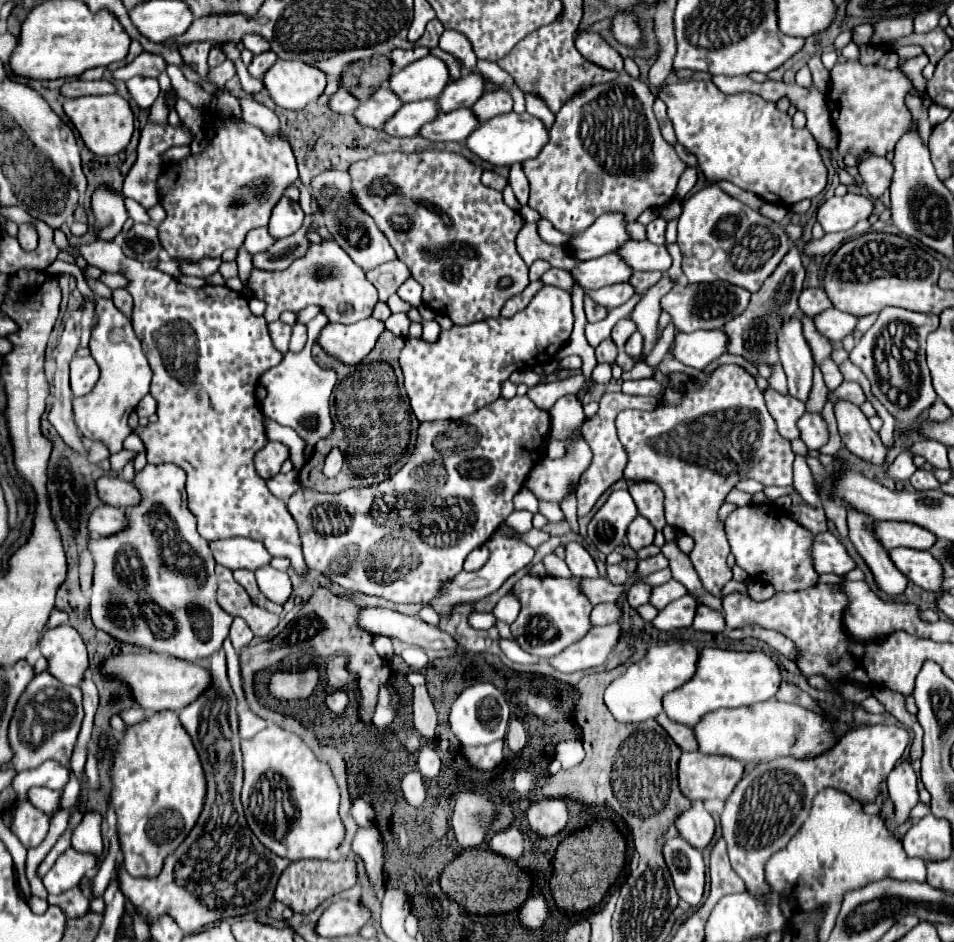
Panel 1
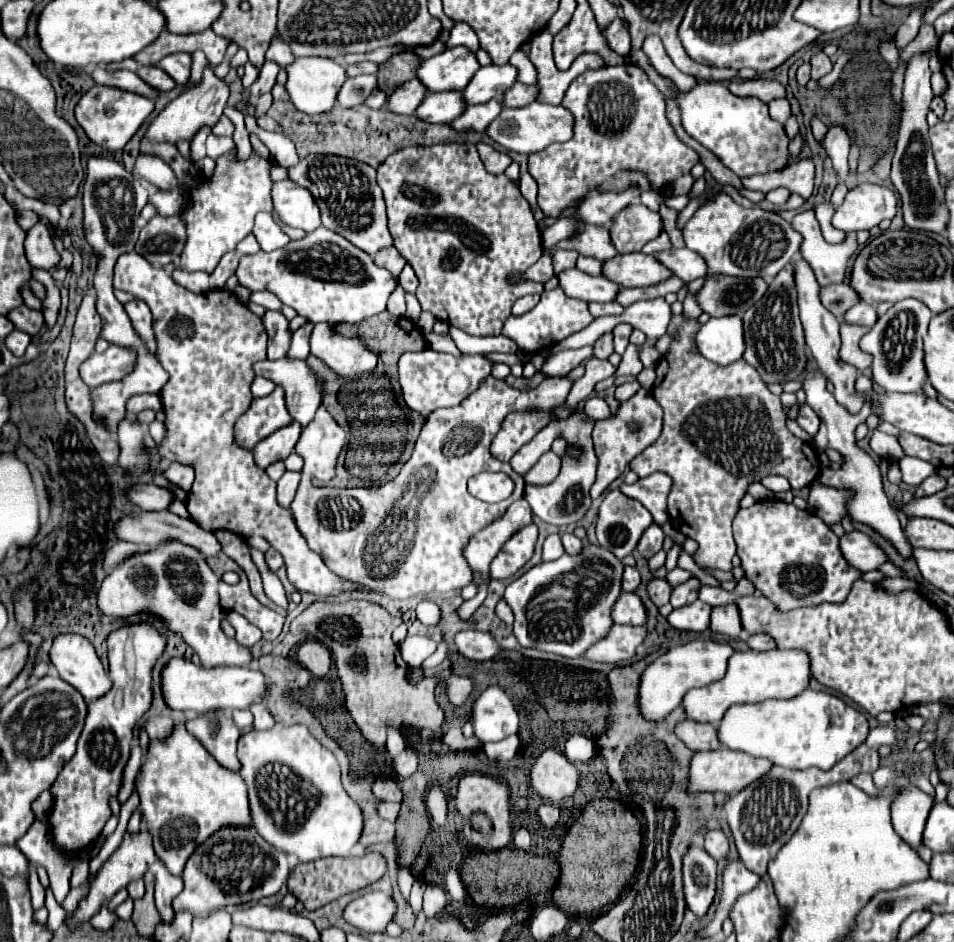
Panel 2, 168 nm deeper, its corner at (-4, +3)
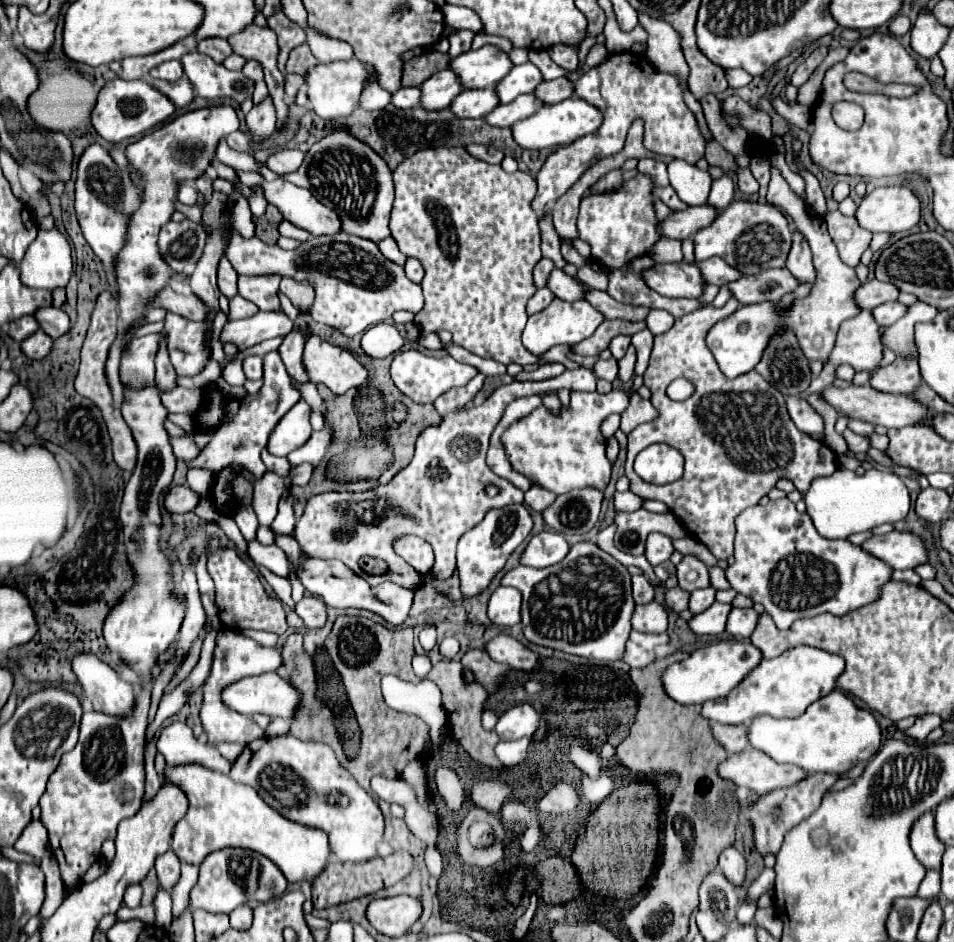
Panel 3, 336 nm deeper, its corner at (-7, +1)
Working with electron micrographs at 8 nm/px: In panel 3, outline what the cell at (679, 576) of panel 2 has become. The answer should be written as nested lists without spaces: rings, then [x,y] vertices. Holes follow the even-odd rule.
[[[683,556],[683,560],[677,566],[677,578],[679,578],[679,586],[687,592],[693,592],[697,588],[705,588],[711,584],[707,566],[693,556]]]

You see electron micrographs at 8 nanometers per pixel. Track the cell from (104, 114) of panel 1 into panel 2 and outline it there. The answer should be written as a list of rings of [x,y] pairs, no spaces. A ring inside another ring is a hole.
[[[94,86],[80,98],[76,106],[76,120],[94,144],[104,146],[106,150],[122,150],[126,142],[134,136],[134,132],[142,126],[142,122],[152,114],[152,110],[154,100],[146,96],[118,90],[114,86]]]

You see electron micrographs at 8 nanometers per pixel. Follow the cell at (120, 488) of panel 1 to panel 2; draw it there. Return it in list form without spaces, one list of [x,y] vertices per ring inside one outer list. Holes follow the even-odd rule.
[[[134,484],[128,490],[128,498],[138,504],[142,510],[168,510],[174,502],[174,494],[168,488],[156,484]]]

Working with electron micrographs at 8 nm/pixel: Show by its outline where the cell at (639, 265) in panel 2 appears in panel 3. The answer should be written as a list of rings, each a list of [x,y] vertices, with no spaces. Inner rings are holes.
[[[687,262],[655,264],[643,270],[643,280],[651,290],[671,298],[697,298],[703,288],[699,268]]]

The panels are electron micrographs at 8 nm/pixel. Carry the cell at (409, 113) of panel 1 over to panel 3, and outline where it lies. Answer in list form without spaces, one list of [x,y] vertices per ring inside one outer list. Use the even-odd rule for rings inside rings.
[[[463,90],[449,106],[451,112],[459,118],[481,118],[499,104],[495,92],[487,90]]]

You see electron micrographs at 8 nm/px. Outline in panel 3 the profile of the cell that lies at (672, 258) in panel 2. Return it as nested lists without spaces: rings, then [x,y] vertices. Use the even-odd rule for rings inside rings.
[[[715,256],[715,258],[709,258],[705,262],[693,262],[693,264],[699,264],[699,270],[703,272],[703,280],[707,280],[707,284],[717,284],[717,286],[725,286],[733,280],[737,280],[741,274],[731,268],[723,258]]]

